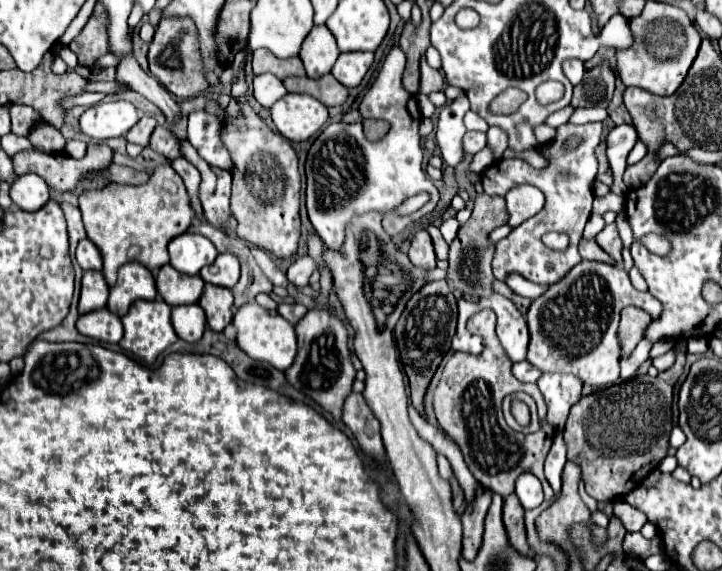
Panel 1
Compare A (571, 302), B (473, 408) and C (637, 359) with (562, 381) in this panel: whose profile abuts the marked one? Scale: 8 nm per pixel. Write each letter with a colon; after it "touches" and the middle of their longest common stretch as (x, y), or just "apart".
A: touches (566, 372)
B: touches (546, 406)
C: apart

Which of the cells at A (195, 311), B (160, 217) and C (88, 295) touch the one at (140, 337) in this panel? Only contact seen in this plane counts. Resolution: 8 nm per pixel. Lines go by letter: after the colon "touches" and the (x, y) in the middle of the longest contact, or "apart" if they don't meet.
A: touches (172, 324)
B: apart
C: apart

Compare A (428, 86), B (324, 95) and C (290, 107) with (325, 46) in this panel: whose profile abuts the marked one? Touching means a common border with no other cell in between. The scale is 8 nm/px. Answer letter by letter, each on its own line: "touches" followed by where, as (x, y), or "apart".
A: apart
B: touches (319, 77)
C: apart

